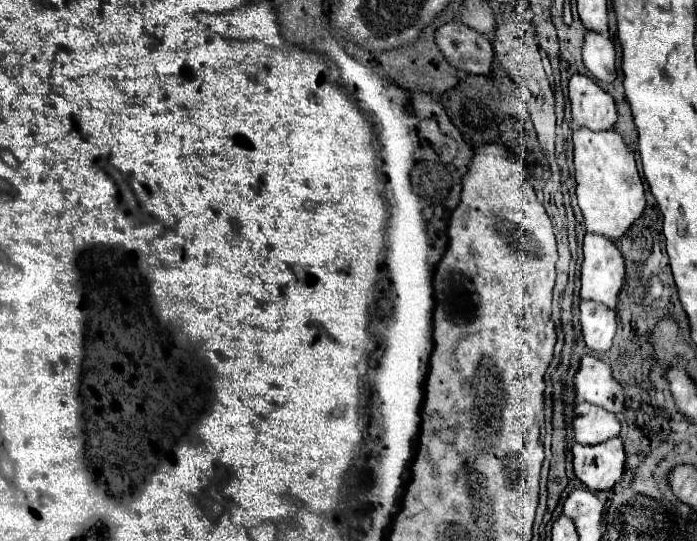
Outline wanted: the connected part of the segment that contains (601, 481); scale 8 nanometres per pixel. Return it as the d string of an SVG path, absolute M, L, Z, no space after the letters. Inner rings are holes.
M613 437L603 445L573 447L575 477L591 491L613 489L625 471L625 447L621 437Z

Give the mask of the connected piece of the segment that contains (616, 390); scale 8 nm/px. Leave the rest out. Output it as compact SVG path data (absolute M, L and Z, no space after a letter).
M593 355L581 359L581 367L575 375L575 393L579 401L589 401L617 415L625 411L623 387L613 377L611 367Z

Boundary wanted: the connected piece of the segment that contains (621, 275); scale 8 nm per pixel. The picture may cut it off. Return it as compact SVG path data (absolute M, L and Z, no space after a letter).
M587 233L583 243L583 267L581 267L581 297L591 301L601 301L609 307L615 307L619 301L619 293L625 281L625 259L615 243L599 233Z

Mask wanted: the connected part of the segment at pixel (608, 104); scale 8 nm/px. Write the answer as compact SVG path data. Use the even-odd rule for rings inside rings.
M587 75L569 79L573 123L587 129L613 129L617 121L615 99Z

